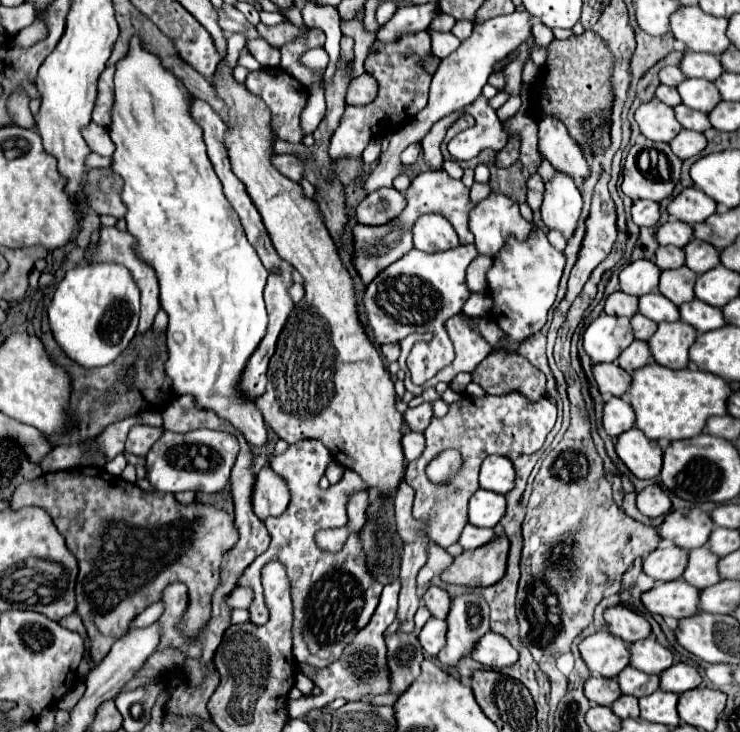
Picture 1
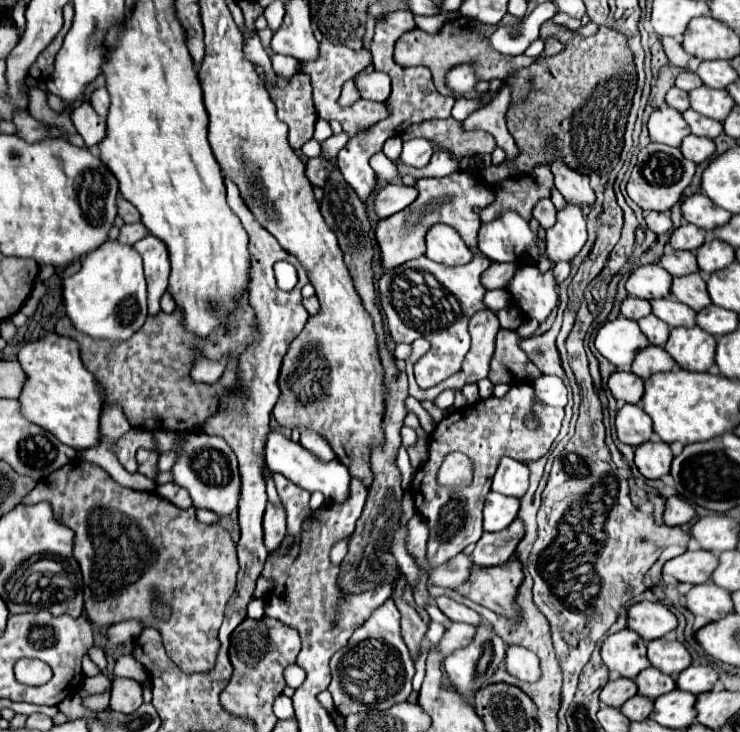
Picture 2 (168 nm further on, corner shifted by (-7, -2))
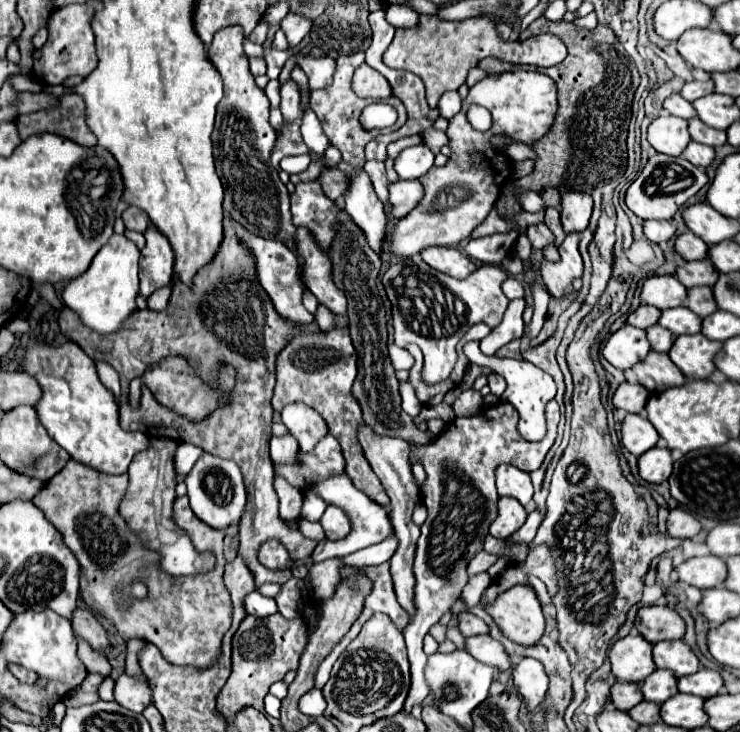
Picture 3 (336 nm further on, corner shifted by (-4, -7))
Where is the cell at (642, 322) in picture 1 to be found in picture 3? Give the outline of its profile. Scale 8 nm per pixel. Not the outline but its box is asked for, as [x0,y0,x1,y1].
[645,325,673,353]

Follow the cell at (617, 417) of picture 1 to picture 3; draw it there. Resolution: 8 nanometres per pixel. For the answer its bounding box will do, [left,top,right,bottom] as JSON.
[621,413,657,455]

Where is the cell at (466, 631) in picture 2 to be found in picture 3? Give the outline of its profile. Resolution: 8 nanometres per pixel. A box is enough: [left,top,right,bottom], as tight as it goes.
[465,635,513,671]

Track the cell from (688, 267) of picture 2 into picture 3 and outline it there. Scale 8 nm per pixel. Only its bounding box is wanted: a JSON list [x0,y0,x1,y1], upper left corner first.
[675,259,719,289]

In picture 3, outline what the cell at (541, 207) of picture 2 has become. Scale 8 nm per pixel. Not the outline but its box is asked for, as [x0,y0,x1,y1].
[527,223,553,249]

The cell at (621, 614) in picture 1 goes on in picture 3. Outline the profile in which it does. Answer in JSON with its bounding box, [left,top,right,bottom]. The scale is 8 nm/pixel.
[633,605,685,643]

